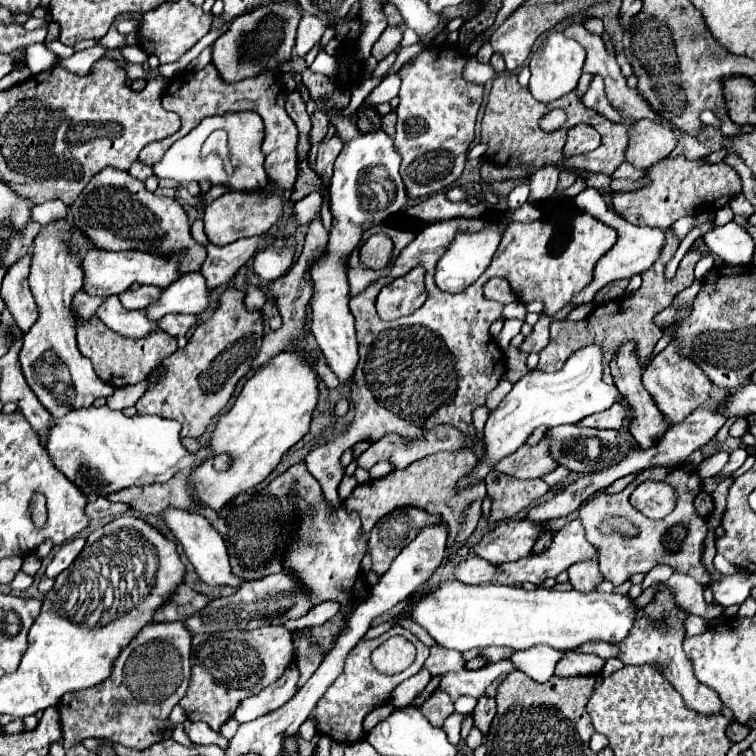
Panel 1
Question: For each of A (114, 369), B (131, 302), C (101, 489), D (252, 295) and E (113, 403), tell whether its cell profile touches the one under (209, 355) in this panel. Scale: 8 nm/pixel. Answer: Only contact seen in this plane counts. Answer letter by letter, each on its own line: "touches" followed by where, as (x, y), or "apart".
A: touches (160, 362)
B: apart
C: touches (166, 418)
D: touches (247, 305)
E: touches (143, 392)

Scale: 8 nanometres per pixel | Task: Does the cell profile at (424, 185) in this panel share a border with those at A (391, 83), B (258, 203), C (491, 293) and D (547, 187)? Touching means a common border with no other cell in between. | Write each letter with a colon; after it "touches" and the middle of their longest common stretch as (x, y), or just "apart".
A: touches (401, 83)
B: apart
C: apart
D: apart

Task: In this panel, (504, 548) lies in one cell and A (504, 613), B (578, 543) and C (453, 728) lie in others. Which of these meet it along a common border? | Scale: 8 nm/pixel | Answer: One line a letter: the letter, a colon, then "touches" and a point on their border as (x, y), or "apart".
A: apart
B: touches (516, 559)
C: apart

